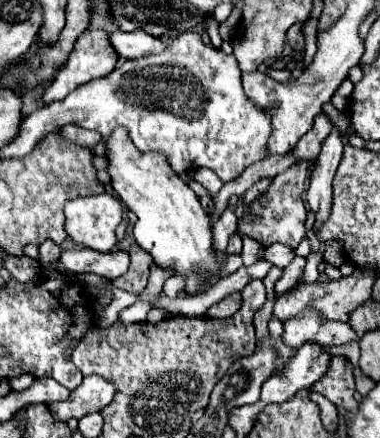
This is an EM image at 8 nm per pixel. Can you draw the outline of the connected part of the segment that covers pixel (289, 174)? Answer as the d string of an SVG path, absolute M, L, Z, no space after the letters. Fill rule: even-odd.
M301 161L291 165L289 169L285 169L283 173L279 173L277 177L273 177L271 185L269 185L269 207L257 207L257 203L251 203L251 209L255 215L259 215L259 219L251 219L251 217L243 217L243 221L239 221L239 235L249 235L251 239L263 243L263 245L271 245L275 241L285 243L287 247L295 249L301 239L305 237L305 219L307 219L307 209L303 205L301 193L305 191L307 179L311 177L315 167L315 161Z

